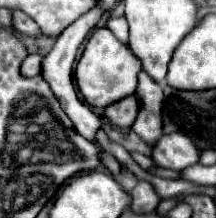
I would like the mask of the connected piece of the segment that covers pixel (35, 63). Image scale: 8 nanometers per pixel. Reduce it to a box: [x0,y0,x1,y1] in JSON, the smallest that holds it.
[22,53,44,77]

